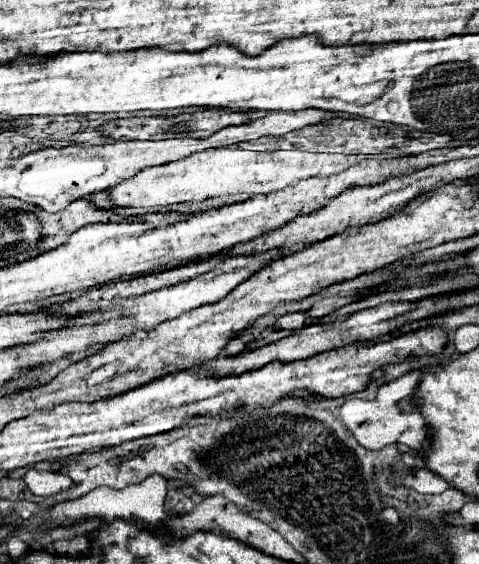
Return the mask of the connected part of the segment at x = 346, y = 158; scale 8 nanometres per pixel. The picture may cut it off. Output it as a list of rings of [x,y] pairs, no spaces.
[[[216,148],[190,154],[176,162],[162,166],[152,166],[136,172],[132,178],[118,182],[114,188],[104,190],[108,200],[116,208],[136,208],[136,206],[168,206],[188,200],[204,200],[210,196],[230,196],[230,194],[268,194],[294,186],[310,176],[332,176],[344,172],[352,164],[364,160],[366,156],[354,154],[314,154],[314,152],[248,152],[238,148]]]

